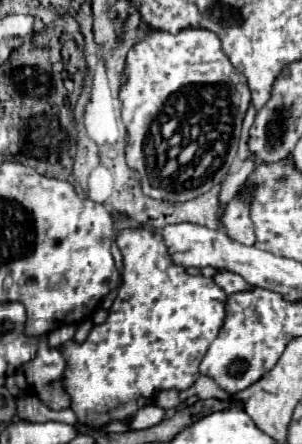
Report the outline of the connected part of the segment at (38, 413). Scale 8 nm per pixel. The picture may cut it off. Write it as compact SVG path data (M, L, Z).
M21 397L21 399L17 399L17 415L21 419L33 421L33 423L45 423L45 421L61 421L61 423L71 423L71 425L77 423L77 415L71 409L51 411L37 397Z

